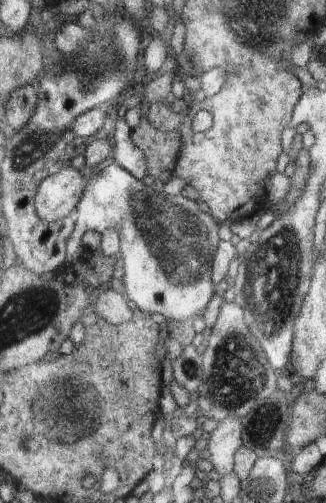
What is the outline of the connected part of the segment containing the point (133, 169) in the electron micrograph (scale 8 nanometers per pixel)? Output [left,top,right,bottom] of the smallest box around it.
[111,118,149,182]

